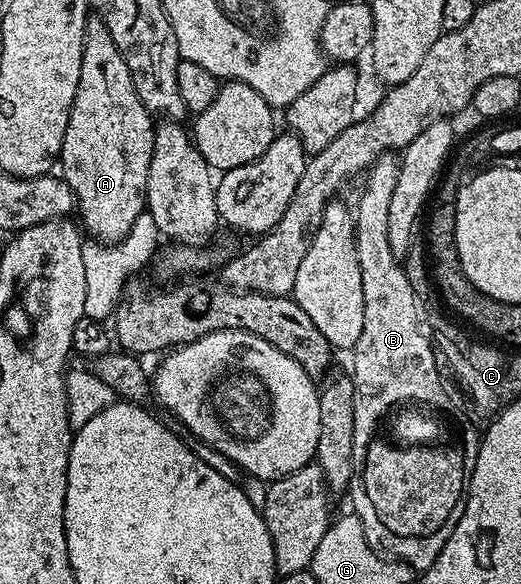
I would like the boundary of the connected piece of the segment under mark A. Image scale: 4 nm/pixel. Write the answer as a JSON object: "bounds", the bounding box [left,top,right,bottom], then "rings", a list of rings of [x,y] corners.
{"bounds":[60,16,155,244],"rings":[[[97,16],[87,17],[86,27],[84,28],[84,52],[80,56],[80,84],[76,84],[76,96],[72,100],[72,108],[68,116],[68,128],[64,132],[60,174],[61,177],[66,179],[66,183],[72,188],[72,192],[78,201],[76,214],[77,217],[82,217],[82,222],[80,221],[81,229],[93,241],[103,244],[117,244],[121,242],[122,238],[126,237],[129,230],[133,228],[136,218],[146,210],[146,181],[148,180],[148,168],[152,164],[152,144],[154,143],[155,125],[155,119],[150,111],[144,108],[140,96],[136,96],[136,84],[132,84],[132,72],[128,72],[128,64],[124,64],[124,56],[120,56],[120,48],[116,48],[116,40],[112,40],[112,36],[101,18]]]}

